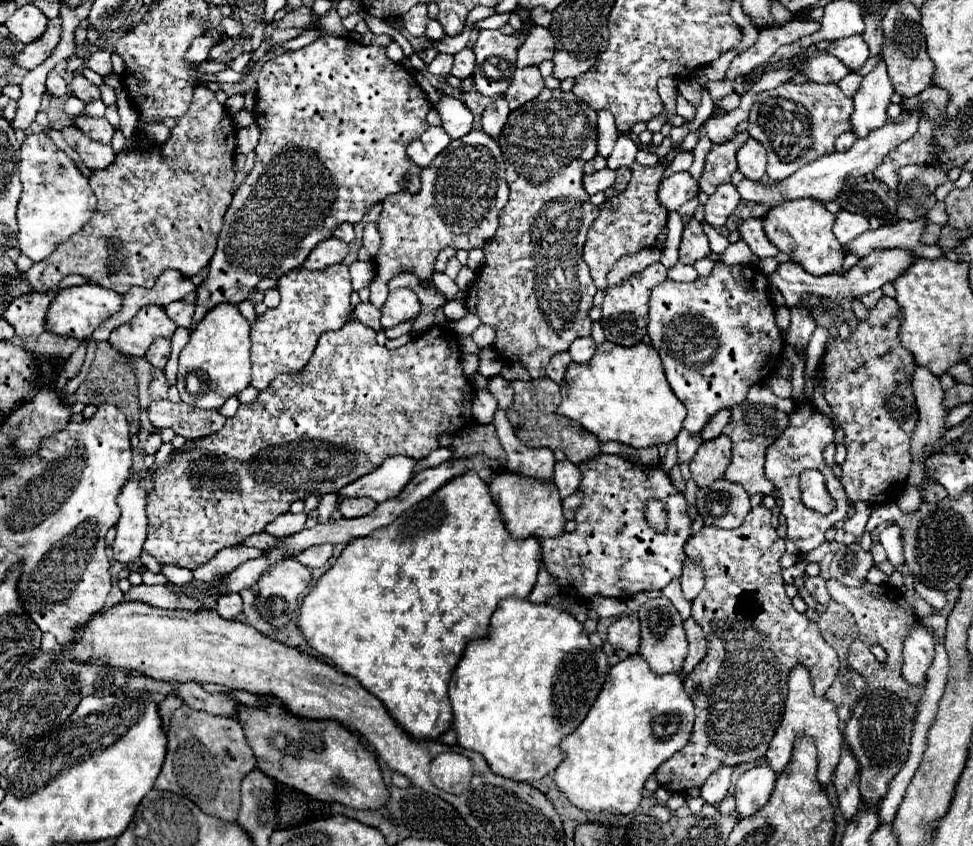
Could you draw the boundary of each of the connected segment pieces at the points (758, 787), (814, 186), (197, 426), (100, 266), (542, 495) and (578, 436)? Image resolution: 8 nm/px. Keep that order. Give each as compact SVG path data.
M768 765L754 767L736 781L734 799L736 799L738 819L752 817L756 811L760 811L768 803L774 781L776 781L776 775Z
M914 109L910 113L910 117L900 123L900 125L892 125L892 123L886 123L884 127L872 131L866 139L858 139L850 151L844 151L844 153L830 153L830 155L824 155L808 165L804 165L802 169L798 169L794 175L782 179L782 181L750 181L750 179L742 179L740 185L736 185L738 193L742 195L744 201L754 201L754 203L760 203L760 205L766 205L768 209L772 209L774 205L782 203L782 201L796 201L796 199L804 199L804 197L810 197L810 199L816 199L816 201L832 201L836 199L838 191L842 189L842 185L852 179L852 177L862 177L862 175L868 175L872 173L886 157L886 153L890 153L894 147L898 147L902 141L910 139L914 135L914 131L918 129L918 119L920 119L922 111L920 109Z
M160 399L160 401L152 401L150 407L148 407L148 417L152 421L154 427L170 427L174 429L176 435L182 435L186 439L198 439L198 437L204 437L204 435L210 435L210 433L216 433L224 427L224 421L226 417L220 413L220 411L206 411L206 409L196 409L196 407L190 407L186 405L184 401L170 401L170 399Z
M198 85L198 89L194 89L190 109L176 119L176 127L170 129L170 139L166 143L154 143L148 151L142 151L142 155L140 151L118 153L112 165L92 171L90 187L98 199L92 219L68 241L58 245L50 257L34 263L24 277L30 281L34 291L40 293L56 287L66 275L82 275L94 285L102 285L124 295L132 285L150 289L165 270L177 270L187 277L197 274L214 255L224 213L232 201L234 141L236 127L226 107L216 101L210 89Z
M508 469L496 475L490 483L490 493L494 503L498 505L506 529L512 537L558 537L564 533L564 515L562 515L562 499L558 489L554 489L552 481L530 481L530 477L522 477L520 473L510 473Z
M548 377L534 379L534 381L512 381L510 385L514 389L514 405L510 405L510 409L508 409L508 419L514 427L516 437L522 443L526 443L530 447L560 449L560 451L564 451L566 459L576 465L602 455L598 437L590 435L576 421L570 421L556 413L556 407L560 401L560 385L556 385Z

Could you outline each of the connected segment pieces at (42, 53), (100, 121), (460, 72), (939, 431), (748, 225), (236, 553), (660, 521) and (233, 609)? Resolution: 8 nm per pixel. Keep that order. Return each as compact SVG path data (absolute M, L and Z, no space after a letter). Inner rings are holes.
M50 19L46 31L42 33L40 39L28 43L16 57L16 65L26 67L26 69L34 69L38 67L56 47L56 43L60 41L60 19Z
M78 115L74 119L74 125L82 129L86 135L90 135L94 141L110 143L114 135L114 127L108 123L106 117L90 117L90 115Z
M464 47L454 55L452 75L456 75L458 79L466 79L472 73L474 73L474 51L470 47Z
M916 367L914 381L912 381L916 405L920 409L920 421L912 435L910 443L910 455L922 457L926 455L928 447L938 443L946 433L946 417L948 407L944 405L944 389L940 387L938 377L934 377L928 369Z
M746 219L740 227L738 227L738 233L740 233L740 239L748 243L748 247L760 257L774 257L778 253L778 249L774 249L774 245L768 241L764 229L762 229L762 219Z
M234 545L234 547L226 547L222 551L216 553L216 557L206 563L204 567L198 567L194 571L194 579L200 579L200 581L210 581L210 579L218 579L218 575L224 575L228 573L230 569L238 567L238 563L246 561L246 559L254 559L254 557L260 557L262 551L260 549L252 549L252 547L246 547L246 545Z
M650 499L646 503L646 519L650 525L654 525L656 531L664 531L666 528L666 509L660 501Z
M228 593L228 595L222 595L218 601L216 601L216 611L220 613L220 617L224 619L234 619L240 611L242 611L242 599L238 593Z

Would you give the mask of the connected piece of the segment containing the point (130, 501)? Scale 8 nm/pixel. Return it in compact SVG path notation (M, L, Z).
M130 477L118 495L118 505L122 509L120 521L116 525L118 533L112 543L114 561L120 561L126 569L140 559L142 545L146 541L146 491L140 487L136 477Z

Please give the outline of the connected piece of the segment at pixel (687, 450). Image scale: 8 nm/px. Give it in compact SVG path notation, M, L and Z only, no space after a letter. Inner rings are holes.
M686 429L680 431L680 435L676 437L676 447L678 447L678 463L690 463L694 453L698 451L702 439L690 435Z

